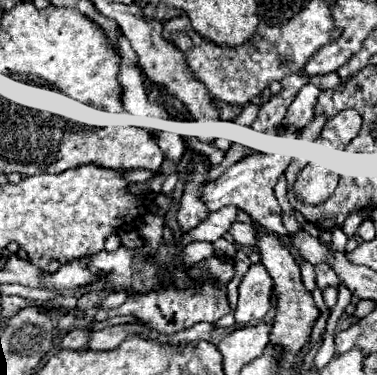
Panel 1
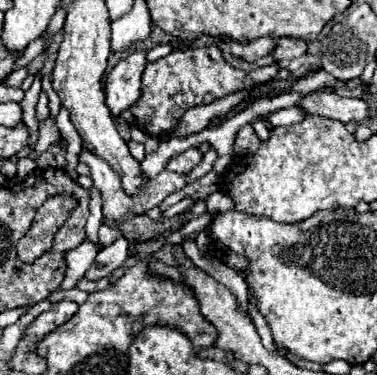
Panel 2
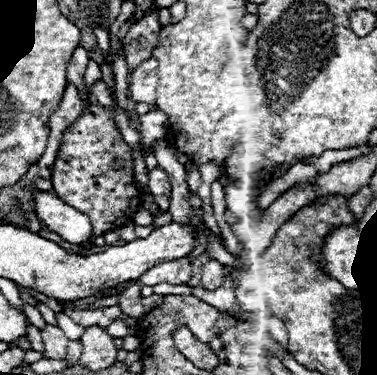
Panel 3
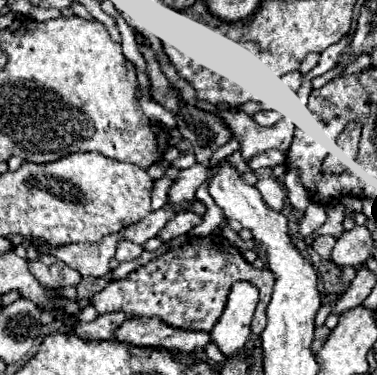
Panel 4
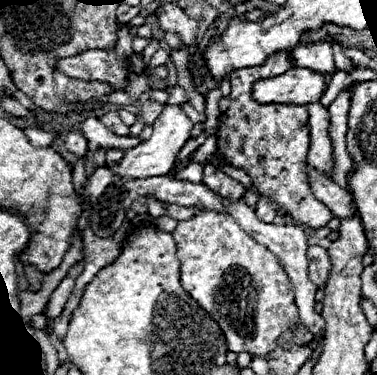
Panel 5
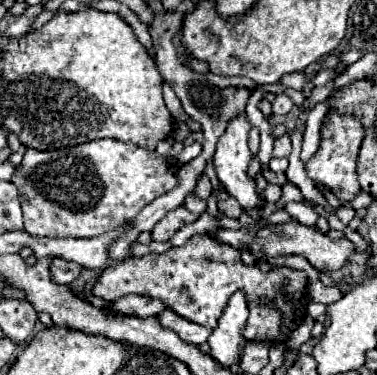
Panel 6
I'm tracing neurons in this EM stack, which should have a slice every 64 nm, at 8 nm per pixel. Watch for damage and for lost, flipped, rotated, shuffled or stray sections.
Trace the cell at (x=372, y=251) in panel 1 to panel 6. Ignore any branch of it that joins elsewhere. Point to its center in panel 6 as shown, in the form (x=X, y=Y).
(x=292, y=239)

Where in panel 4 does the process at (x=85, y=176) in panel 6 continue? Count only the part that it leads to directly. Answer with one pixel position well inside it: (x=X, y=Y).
(x=90, y=195)

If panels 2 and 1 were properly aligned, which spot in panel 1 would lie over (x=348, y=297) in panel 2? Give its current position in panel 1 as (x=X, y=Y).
(x=32, y=68)

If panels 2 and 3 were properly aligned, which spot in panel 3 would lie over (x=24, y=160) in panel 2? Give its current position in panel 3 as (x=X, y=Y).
(x=122, y=344)

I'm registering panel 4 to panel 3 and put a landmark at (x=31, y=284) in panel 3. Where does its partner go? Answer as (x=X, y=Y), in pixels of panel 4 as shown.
(x=312, y=324)

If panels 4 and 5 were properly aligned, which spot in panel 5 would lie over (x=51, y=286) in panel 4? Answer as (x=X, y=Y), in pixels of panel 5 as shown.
(x=332, y=267)

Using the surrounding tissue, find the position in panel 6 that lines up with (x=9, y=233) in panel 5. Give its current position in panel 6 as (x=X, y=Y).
(x=226, y=6)

